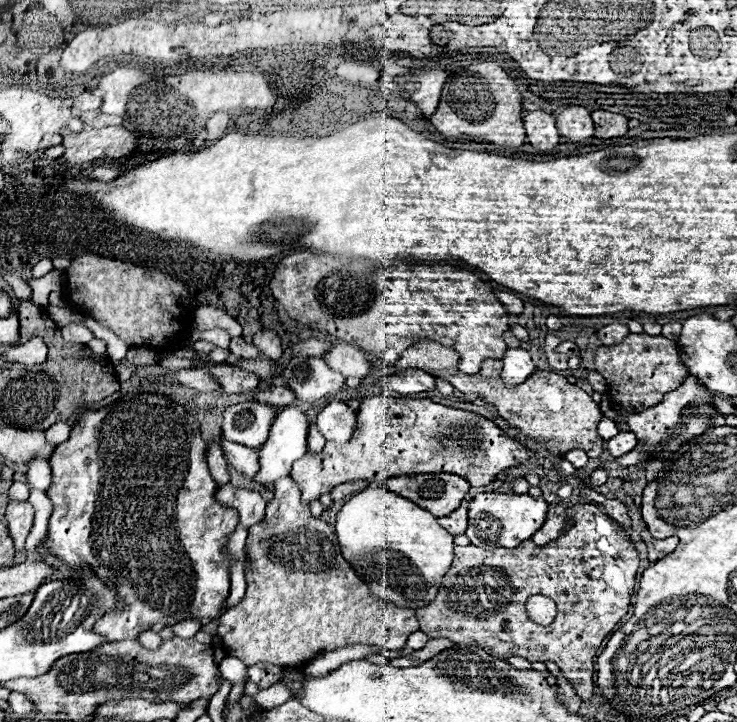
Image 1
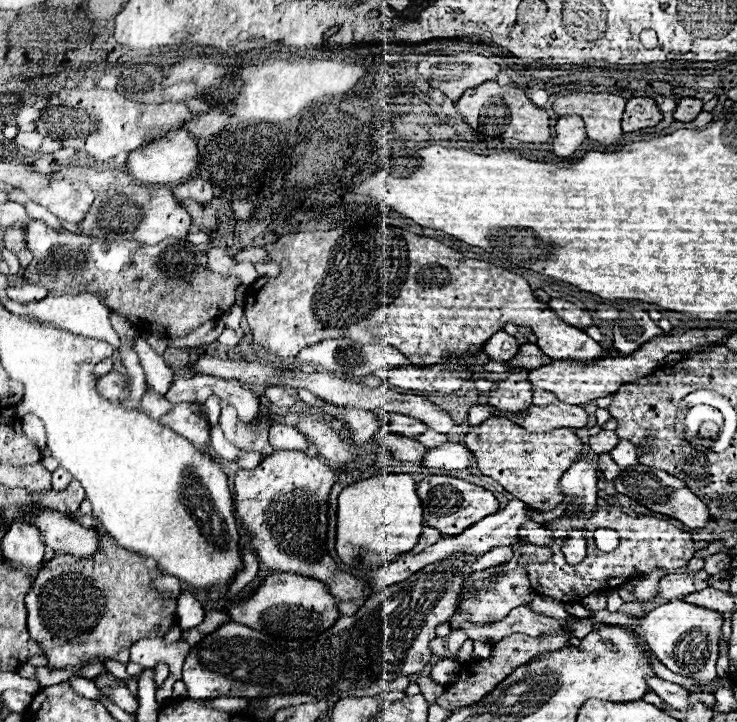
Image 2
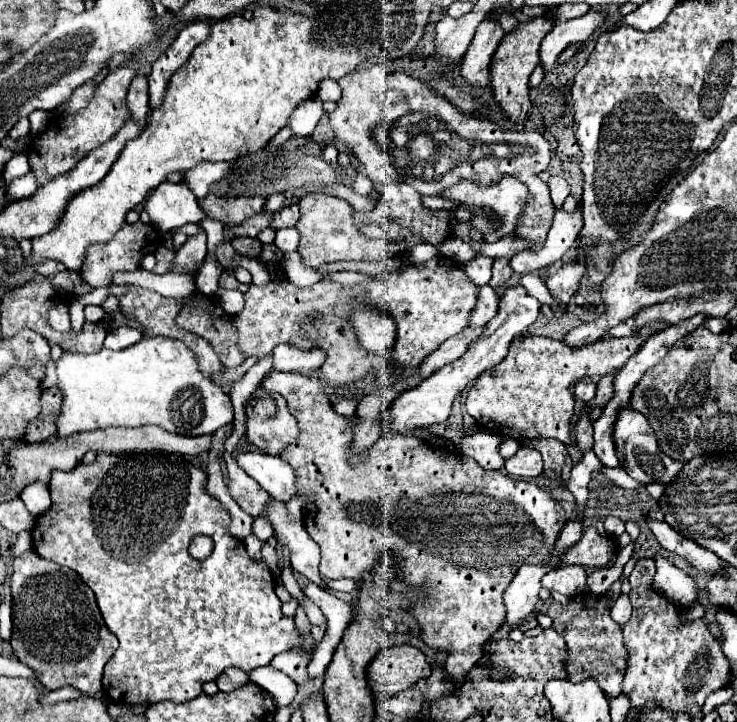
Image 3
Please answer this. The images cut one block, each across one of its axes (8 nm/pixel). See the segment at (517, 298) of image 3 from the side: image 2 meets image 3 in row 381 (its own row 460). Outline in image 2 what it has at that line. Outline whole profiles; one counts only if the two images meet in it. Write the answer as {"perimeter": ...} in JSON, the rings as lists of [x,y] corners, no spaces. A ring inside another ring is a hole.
{"perimeter":[[[444,444],[430,454],[426,454],[426,460],[422,462],[428,468],[444,468],[444,470],[466,470],[472,464],[472,452],[464,444]]]}

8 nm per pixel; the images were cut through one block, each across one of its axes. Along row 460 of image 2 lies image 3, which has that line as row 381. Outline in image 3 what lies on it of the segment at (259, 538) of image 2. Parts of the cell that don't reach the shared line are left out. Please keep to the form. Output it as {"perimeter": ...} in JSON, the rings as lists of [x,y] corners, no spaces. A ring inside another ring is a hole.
{"perimeter":[[[272,370],[260,384],[266,392],[278,392],[286,398],[290,414],[298,420],[300,438],[280,456],[292,466],[300,496],[310,496],[304,510],[304,526],[310,538],[322,548],[320,574],[326,580],[360,580],[366,570],[378,564],[382,552],[392,550],[402,560],[402,580],[408,586],[420,586],[428,600],[418,602],[414,618],[422,626],[422,638],[428,646],[446,652],[446,672],[456,686],[462,686],[466,672],[482,658],[482,646],[498,632],[506,618],[502,594],[522,564],[544,562],[554,546],[566,512],[556,500],[534,482],[514,480],[498,470],[486,470],[472,458],[458,452],[432,450],[428,442],[404,436],[384,434],[366,450],[364,462],[354,462],[350,450],[356,418],[342,418],[332,410],[326,384],[316,374],[296,374]]]}

